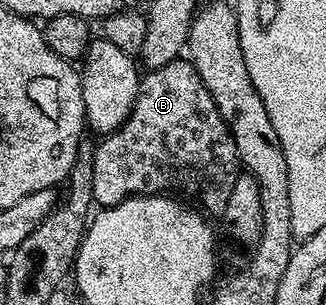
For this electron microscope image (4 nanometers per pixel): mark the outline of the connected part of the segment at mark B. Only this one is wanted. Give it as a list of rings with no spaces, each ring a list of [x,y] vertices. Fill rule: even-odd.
[[[177,60],[157,70],[147,71],[141,77],[140,91],[128,119],[112,134],[103,135],[99,141],[92,161],[92,201],[97,207],[117,206],[122,200],[142,194],[162,194],[175,196],[180,200],[192,200],[188,198],[196,197],[200,201],[199,209],[212,216],[226,212],[230,189],[228,125],[221,120],[206,84],[202,84],[191,62]]]

